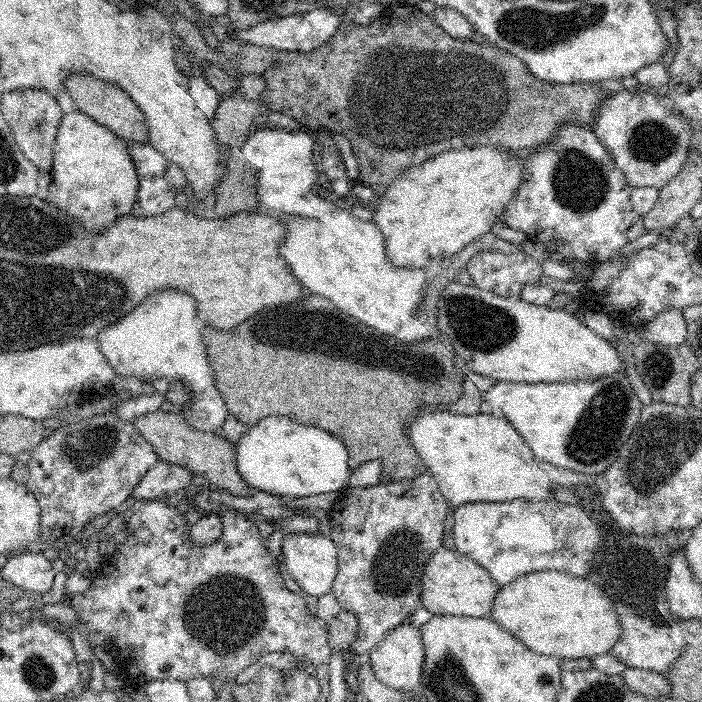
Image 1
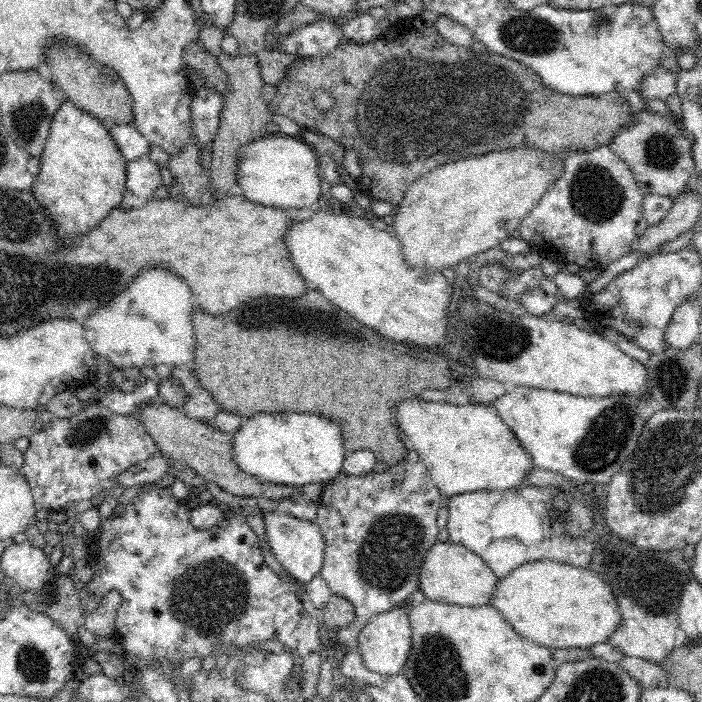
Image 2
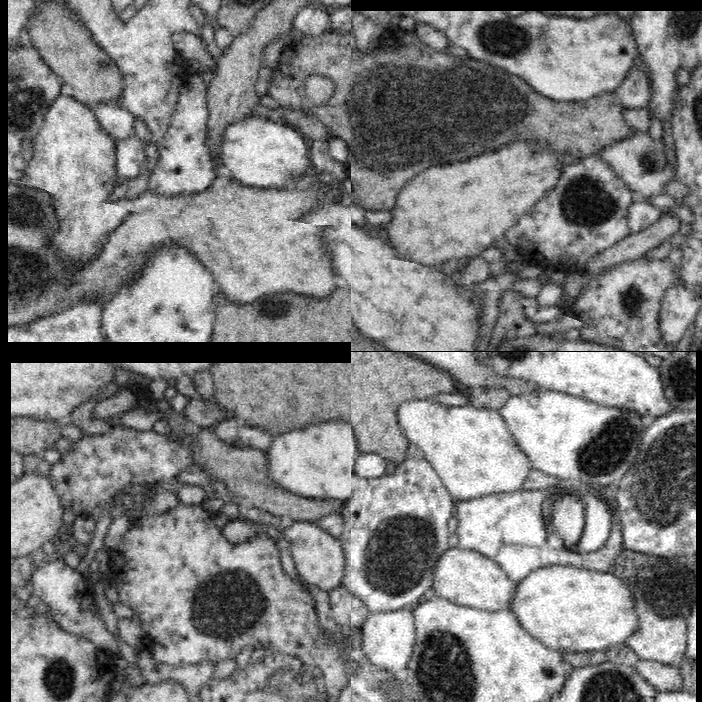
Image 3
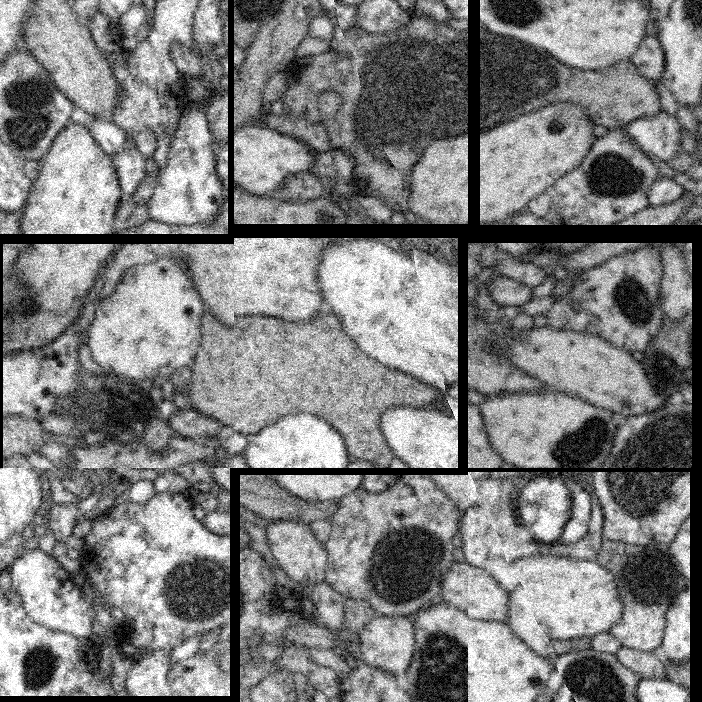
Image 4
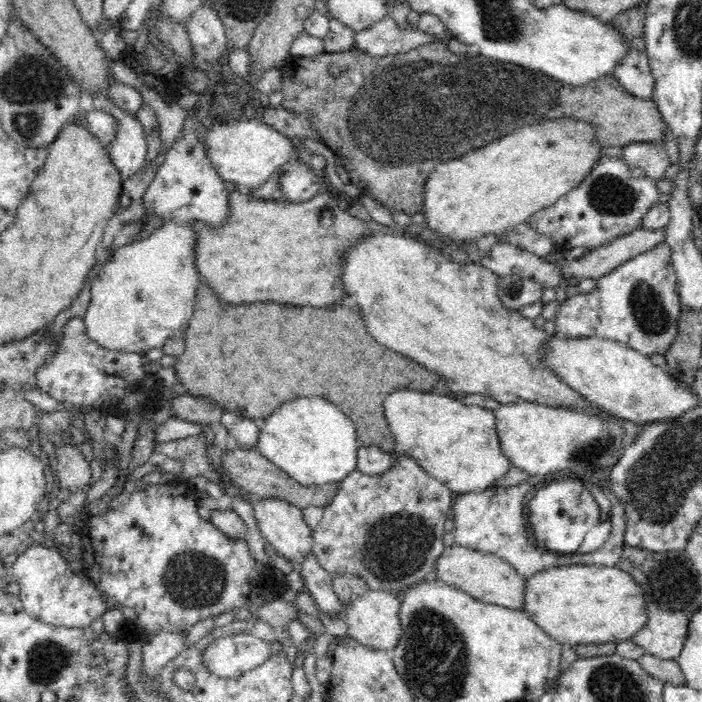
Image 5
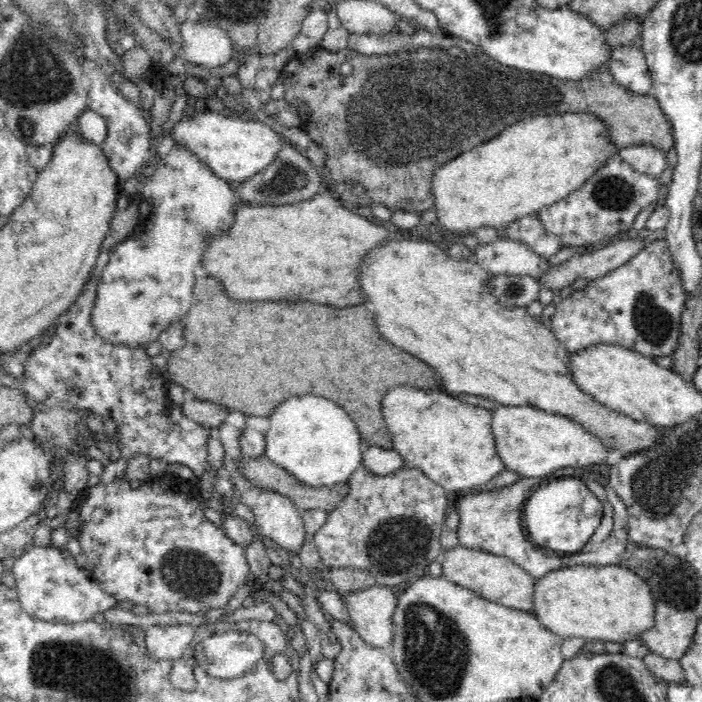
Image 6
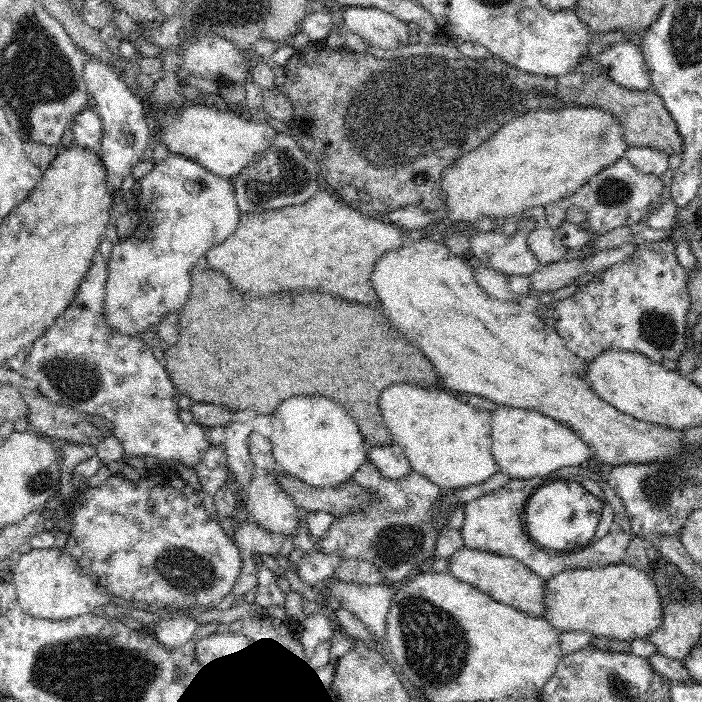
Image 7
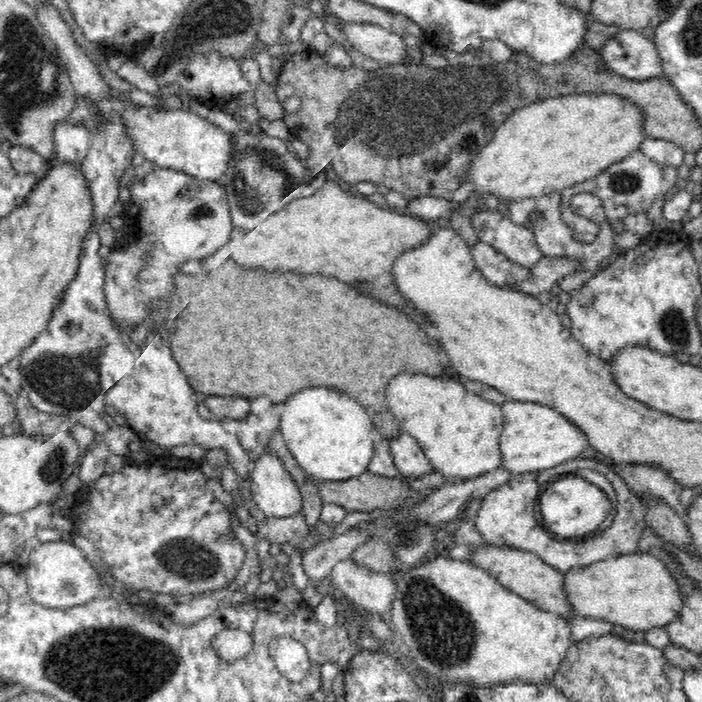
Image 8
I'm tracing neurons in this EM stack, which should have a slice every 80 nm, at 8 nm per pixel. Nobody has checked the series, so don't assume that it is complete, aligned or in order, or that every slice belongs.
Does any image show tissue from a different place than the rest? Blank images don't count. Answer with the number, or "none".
none

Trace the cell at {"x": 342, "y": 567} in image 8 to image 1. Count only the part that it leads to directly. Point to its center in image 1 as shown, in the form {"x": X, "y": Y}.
{"x": 399, "y": 660}

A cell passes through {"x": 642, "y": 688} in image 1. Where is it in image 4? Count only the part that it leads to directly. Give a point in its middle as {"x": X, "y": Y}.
{"x": 647, "y": 666}

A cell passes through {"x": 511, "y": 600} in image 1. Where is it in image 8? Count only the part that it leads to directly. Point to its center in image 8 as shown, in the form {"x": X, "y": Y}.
{"x": 639, "y": 591}

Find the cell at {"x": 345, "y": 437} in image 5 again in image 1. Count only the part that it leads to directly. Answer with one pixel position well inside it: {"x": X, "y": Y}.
{"x": 278, "y": 455}

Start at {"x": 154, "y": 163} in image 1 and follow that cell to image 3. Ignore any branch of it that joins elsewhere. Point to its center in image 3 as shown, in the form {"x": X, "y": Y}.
{"x": 117, "y": 121}

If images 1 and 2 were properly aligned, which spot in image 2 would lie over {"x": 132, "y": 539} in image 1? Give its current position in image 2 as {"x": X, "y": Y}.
{"x": 122, "y": 529}

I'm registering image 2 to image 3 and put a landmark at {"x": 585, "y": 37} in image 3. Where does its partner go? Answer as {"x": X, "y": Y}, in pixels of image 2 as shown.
{"x": 600, "y": 30}

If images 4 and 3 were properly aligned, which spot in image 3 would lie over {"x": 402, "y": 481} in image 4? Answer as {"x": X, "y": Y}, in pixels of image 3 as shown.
{"x": 399, "y": 468}

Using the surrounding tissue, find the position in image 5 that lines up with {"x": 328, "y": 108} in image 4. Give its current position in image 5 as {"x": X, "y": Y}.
{"x": 325, "y": 107}

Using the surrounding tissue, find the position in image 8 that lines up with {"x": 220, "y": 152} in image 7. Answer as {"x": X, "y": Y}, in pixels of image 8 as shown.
{"x": 210, "y": 160}

